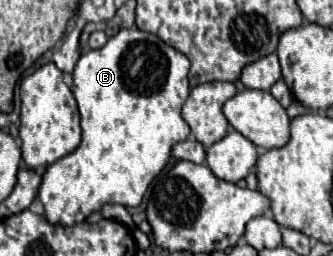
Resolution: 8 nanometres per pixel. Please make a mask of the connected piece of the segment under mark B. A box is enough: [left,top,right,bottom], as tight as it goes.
[40,27,190,223]

